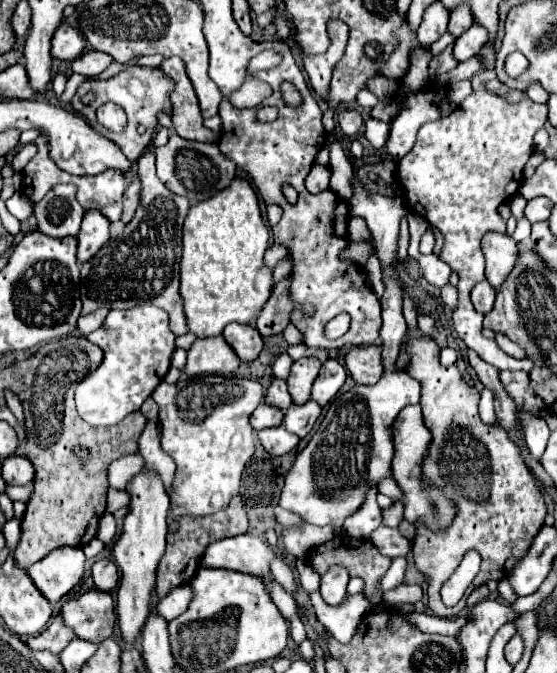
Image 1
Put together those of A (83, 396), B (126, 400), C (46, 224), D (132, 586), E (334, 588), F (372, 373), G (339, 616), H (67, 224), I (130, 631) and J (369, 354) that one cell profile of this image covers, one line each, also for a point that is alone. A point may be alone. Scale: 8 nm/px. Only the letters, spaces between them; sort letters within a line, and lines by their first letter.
A B
C H
D I
E
F J
G

